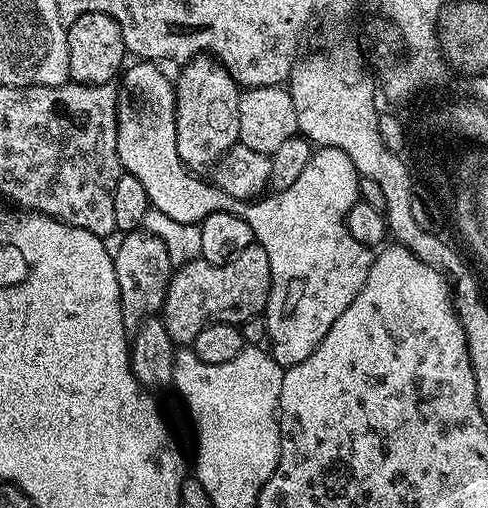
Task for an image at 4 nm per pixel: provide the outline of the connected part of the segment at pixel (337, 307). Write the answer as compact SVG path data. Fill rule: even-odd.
M137 61L133 64L135 65L133 67L128 66L126 71L122 74L121 80L123 79L123 81L121 85L119 84L118 88L116 151L119 155L122 168L126 172L135 175L140 183L142 183L143 187L147 188L150 206L170 216L170 218L177 223L187 223L188 225L198 226L207 215L214 214L215 211L227 211L233 215L239 215L249 224L253 232L254 242L261 245L263 251L267 251L267 263L271 263L271 295L267 299L267 307L263 314L265 326L269 332L267 338L268 352L272 353L275 360L283 367L303 363L303 359L307 359L307 355L311 355L315 351L315 347L319 347L319 343L323 343L323 335L327 335L327 331L331 331L331 323L335 323L335 319L339 319L339 315L343 315L343 311L347 311L347 307L351 307L355 295L359 295L363 283L367 283L367 275L373 266L374 250L368 245L359 243L359 239L355 239L355 235L351 235L351 231L349 230L349 212L351 211L351 207L359 199L359 174L355 163L351 163L351 159L349 159L343 151L339 151L338 149L318 148L316 152L314 152L311 160L307 163L307 167L303 167L302 173L299 174L299 179L295 179L295 183L291 183L291 187L270 192L268 195L262 196L256 203L248 203L248 201L236 199L233 195L227 195L227 193L215 183L209 182L208 184L201 179L195 178L198 176L192 175L192 172L186 167L178 155L177 96L174 82L170 77L168 79L160 70L162 68L156 62Z

